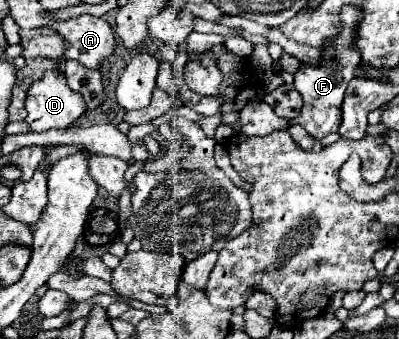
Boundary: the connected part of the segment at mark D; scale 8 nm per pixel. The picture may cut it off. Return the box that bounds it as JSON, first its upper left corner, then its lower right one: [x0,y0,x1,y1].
[26,69,86,131]

